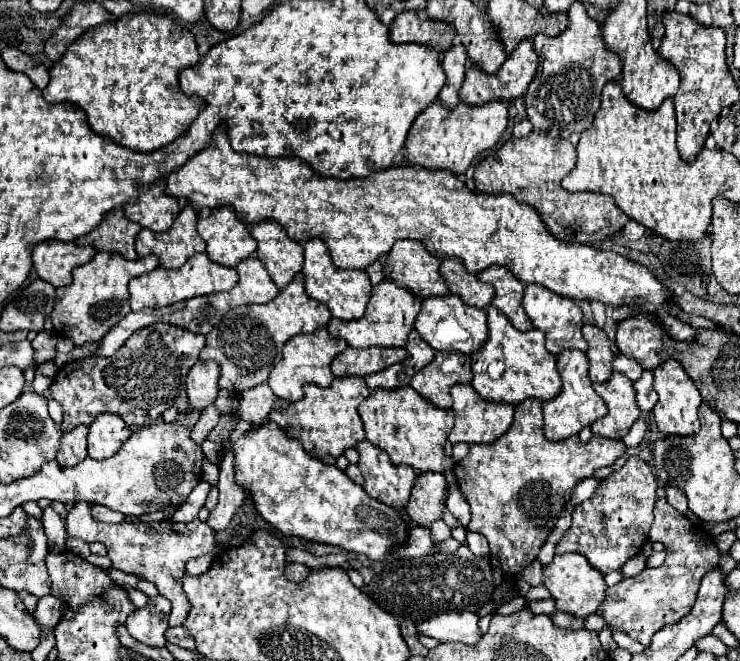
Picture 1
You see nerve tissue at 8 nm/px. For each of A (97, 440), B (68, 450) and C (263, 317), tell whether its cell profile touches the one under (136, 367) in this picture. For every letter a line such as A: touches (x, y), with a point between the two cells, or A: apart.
A: touches (117, 416)
B: touches (76, 426)
C: touches (202, 348)

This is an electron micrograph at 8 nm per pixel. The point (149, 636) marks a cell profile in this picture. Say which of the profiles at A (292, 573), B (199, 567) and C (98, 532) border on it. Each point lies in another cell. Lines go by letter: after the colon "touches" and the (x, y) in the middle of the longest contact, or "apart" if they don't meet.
A: apart
B: apart
C: touches (170, 607)

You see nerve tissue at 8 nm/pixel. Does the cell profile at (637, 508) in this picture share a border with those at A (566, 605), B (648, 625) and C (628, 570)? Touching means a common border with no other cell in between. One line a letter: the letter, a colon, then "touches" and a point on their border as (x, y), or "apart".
A: touches (585, 558)
B: touches (652, 519)
C: touches (630, 558)

